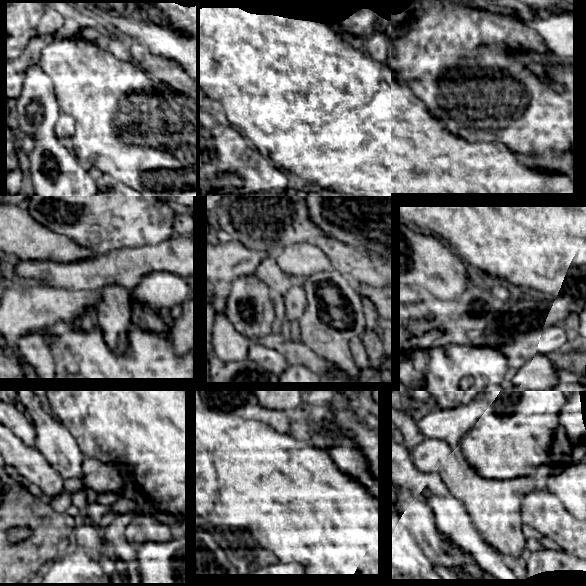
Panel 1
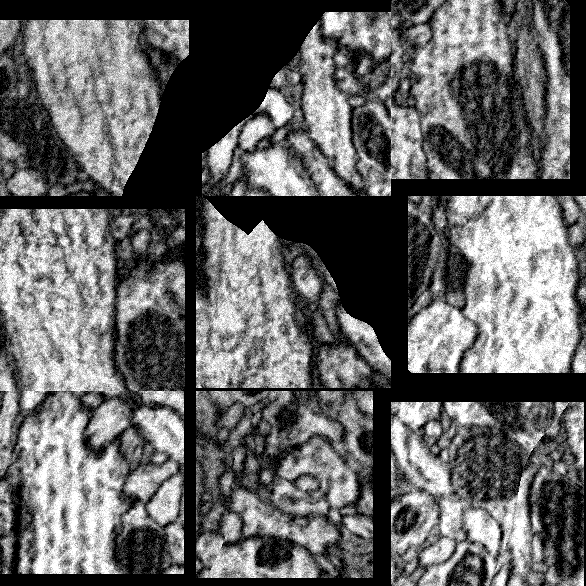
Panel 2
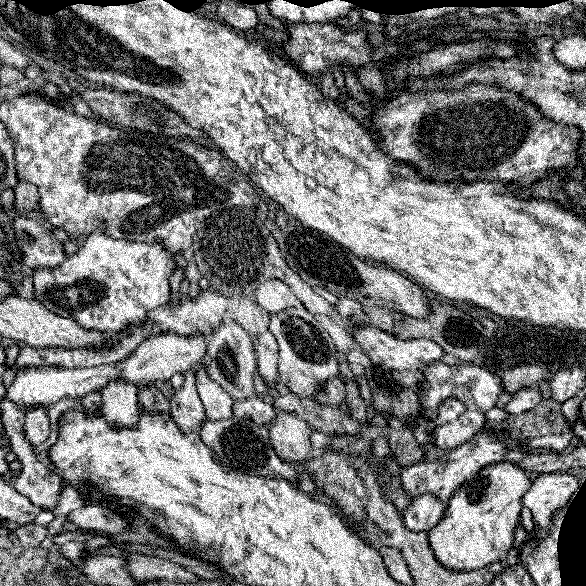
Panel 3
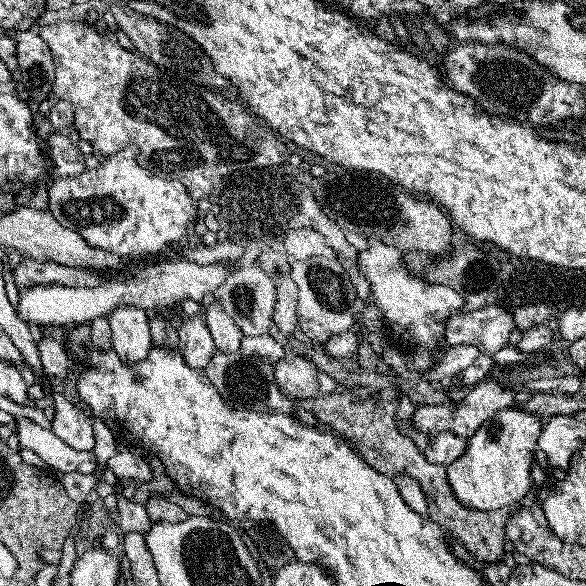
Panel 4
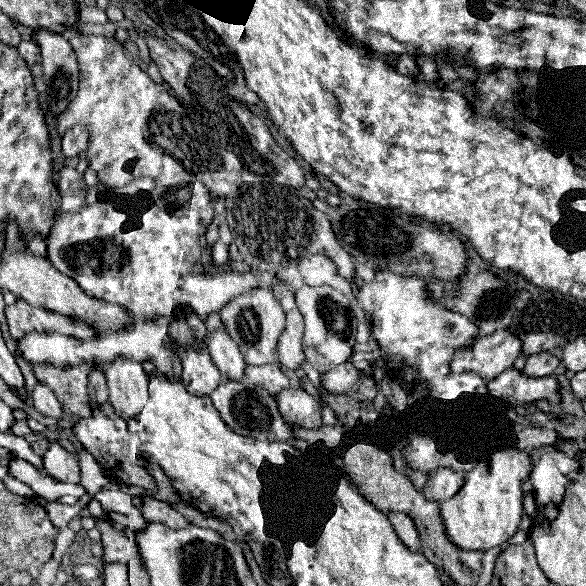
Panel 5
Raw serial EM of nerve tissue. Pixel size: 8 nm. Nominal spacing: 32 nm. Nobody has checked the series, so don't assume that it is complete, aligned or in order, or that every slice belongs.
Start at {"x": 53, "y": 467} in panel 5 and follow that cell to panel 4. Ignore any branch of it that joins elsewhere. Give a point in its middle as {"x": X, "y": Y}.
{"x": 74, "y": 426}

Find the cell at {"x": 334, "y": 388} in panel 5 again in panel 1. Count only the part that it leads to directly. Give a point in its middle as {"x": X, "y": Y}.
{"x": 358, "y": 352}

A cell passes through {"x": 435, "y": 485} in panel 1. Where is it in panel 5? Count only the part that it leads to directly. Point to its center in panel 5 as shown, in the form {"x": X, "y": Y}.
{"x": 404, "y": 528}

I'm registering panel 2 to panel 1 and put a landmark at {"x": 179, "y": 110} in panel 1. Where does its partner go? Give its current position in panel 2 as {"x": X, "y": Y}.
{"x": 509, "y": 111}

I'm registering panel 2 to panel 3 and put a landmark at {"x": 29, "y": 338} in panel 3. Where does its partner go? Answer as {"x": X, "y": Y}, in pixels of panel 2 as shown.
{"x": 314, "y": 129}

